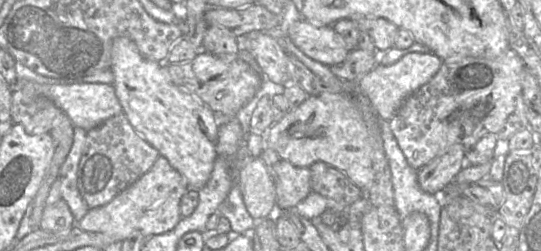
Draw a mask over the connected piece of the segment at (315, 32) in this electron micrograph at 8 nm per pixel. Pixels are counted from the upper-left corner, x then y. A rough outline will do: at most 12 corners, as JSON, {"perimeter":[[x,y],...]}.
{"perimeter":[[305,19],[288,37],[309,58],[330,68],[350,53],[331,26]]}

